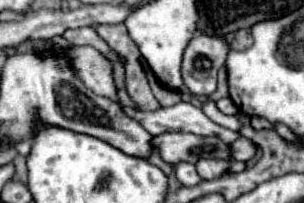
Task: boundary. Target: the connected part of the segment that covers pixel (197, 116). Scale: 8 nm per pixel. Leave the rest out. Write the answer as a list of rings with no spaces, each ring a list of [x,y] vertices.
[[[179,102],[171,108],[159,108],[153,112],[141,112],[137,108],[123,108],[123,112],[137,120],[149,134],[159,136],[165,132],[193,132],[199,136],[221,136],[227,144],[233,144],[239,136],[233,130],[227,130],[215,122],[211,122],[201,108],[193,104]]]

